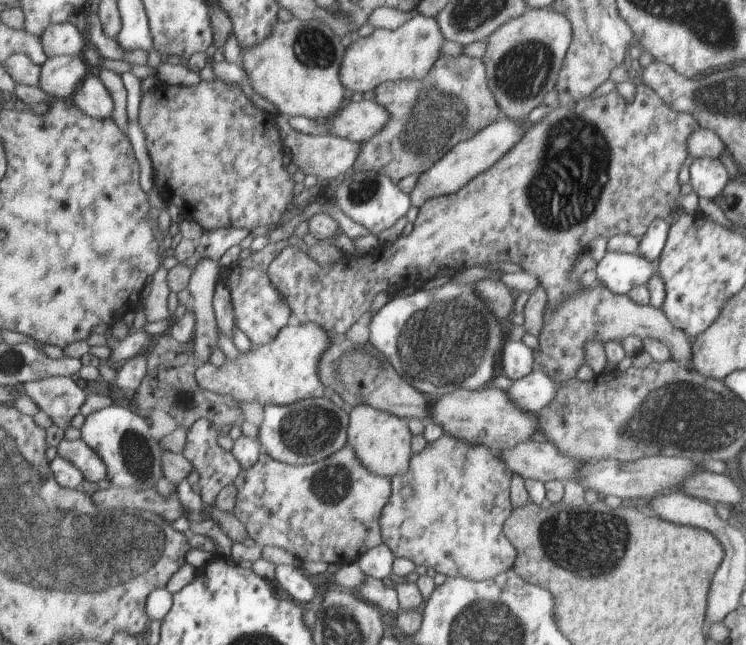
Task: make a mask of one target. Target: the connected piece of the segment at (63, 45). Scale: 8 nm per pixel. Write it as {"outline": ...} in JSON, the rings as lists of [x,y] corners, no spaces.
{"outline":[[[68,21],[52,24],[40,38],[44,53],[48,57],[76,57],[84,50],[84,36]]]}

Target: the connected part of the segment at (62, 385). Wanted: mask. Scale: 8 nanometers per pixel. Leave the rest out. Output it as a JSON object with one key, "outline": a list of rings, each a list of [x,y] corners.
{"outline":[[[52,376],[24,385],[24,392],[38,404],[38,408],[50,416],[53,424],[63,430],[70,428],[74,416],[86,402],[87,395],[71,377]]]}

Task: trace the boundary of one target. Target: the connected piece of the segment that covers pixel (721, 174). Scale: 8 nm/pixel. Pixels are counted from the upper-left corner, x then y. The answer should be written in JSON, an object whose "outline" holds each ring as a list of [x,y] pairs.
{"outline":[[[698,158],[690,166],[690,184],[699,198],[705,197],[706,200],[717,198],[730,180],[728,170],[720,159]]]}

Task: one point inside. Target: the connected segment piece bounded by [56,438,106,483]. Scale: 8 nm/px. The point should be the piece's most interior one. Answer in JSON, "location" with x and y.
{"location":[78,452]}

